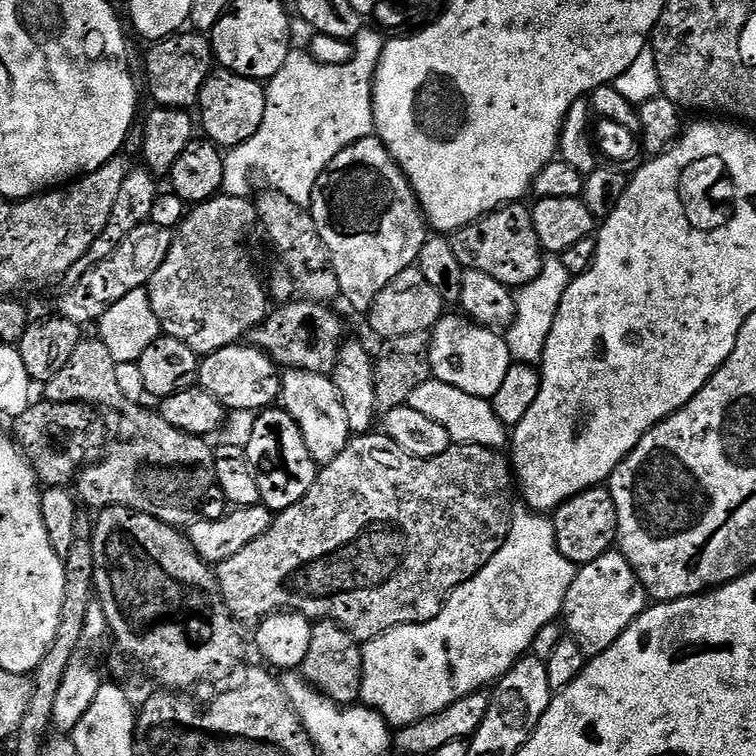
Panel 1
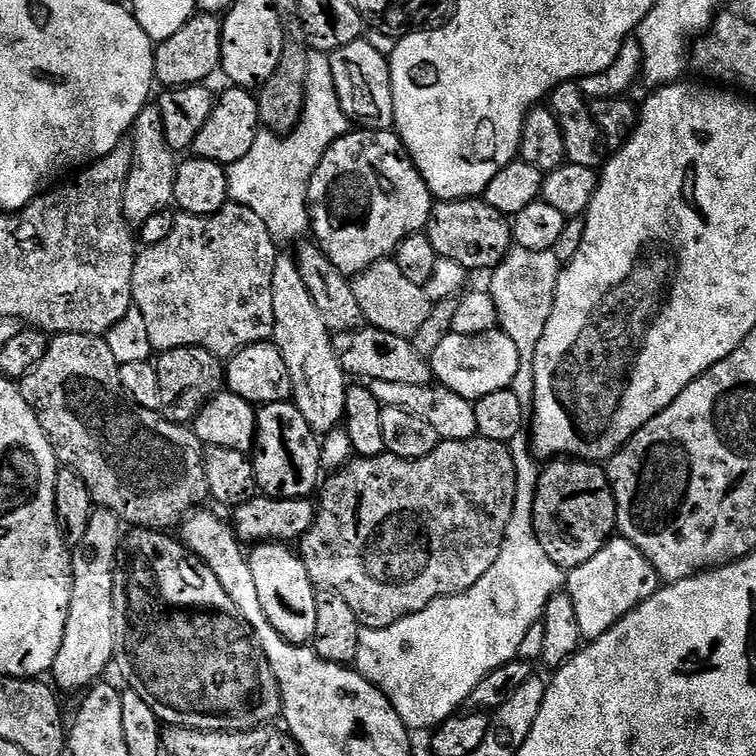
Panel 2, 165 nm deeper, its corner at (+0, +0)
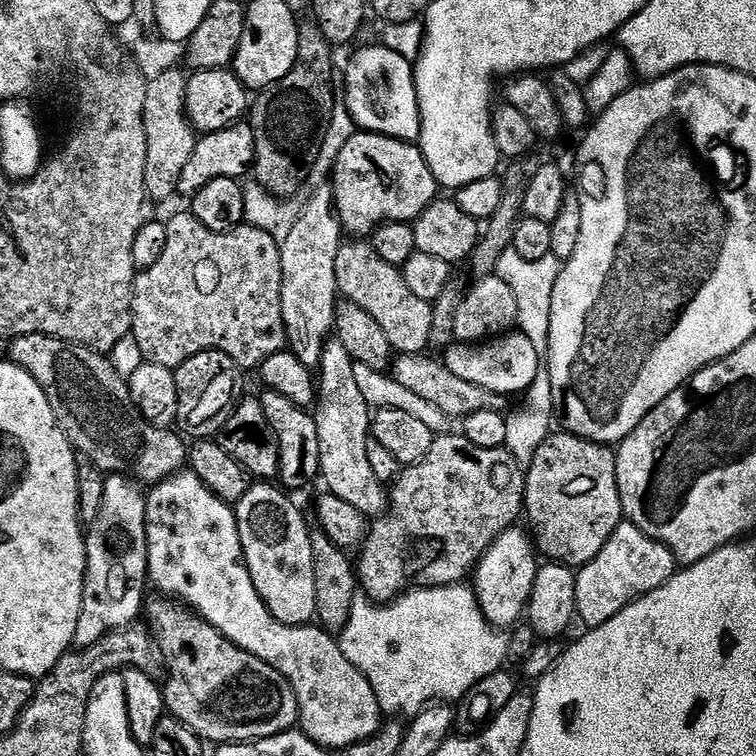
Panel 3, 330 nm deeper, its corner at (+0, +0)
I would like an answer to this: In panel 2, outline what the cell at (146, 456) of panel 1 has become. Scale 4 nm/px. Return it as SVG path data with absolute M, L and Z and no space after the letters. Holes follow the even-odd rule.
M62 332L49 339L46 358L19 381L18 387L26 402L35 407L57 461L86 482L96 508L110 510L132 528L172 530L189 514L207 505L204 503L209 503L205 445L191 427L175 424L160 412L133 404L120 381L120 366L104 336Z

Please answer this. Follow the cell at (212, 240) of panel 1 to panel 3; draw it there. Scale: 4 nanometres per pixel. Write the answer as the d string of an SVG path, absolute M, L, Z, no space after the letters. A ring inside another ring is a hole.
M188 210L168 218L165 224L165 252L155 265L141 269L132 285L130 334L138 343L145 363L175 370L194 354L216 351L226 354L238 368L254 370L270 355L283 351L287 336L281 306L280 242L249 224L228 232L207 230Z

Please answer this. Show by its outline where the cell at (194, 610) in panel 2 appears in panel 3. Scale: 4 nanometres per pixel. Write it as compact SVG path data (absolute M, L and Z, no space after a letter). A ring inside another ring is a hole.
M172 598L155 599L149 599L146 604L146 627L152 634L159 663L162 668L164 664L168 671L168 677L162 680L162 693L164 707L171 719L182 722L205 742L213 740L213 745L216 746L247 744L291 732L297 727L300 719L298 698L288 685L287 678L277 668L234 646L218 629L210 626L183 603Z

